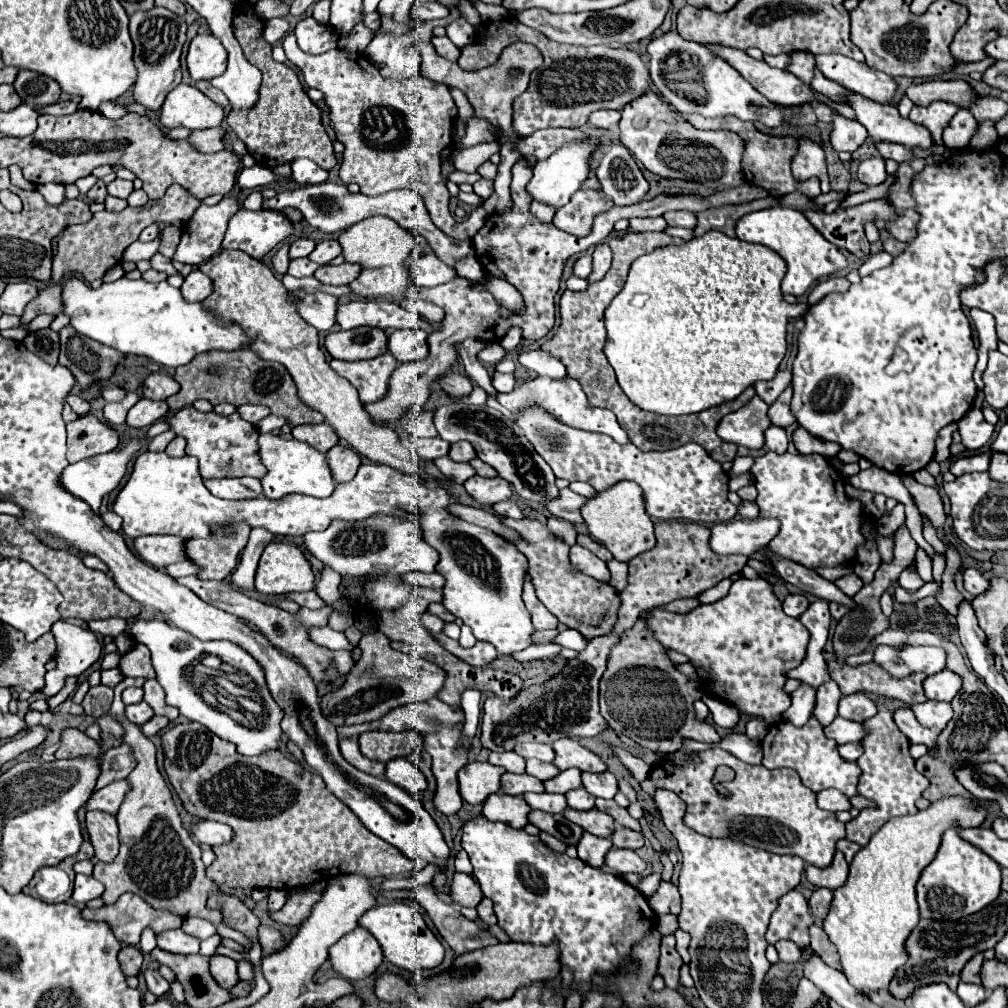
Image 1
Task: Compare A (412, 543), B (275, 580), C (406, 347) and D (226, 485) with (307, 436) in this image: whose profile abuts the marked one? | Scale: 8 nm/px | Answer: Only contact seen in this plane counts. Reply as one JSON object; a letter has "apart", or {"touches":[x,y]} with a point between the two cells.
{"A":"apart","B":"apart","C":"apart","D":"apart"}

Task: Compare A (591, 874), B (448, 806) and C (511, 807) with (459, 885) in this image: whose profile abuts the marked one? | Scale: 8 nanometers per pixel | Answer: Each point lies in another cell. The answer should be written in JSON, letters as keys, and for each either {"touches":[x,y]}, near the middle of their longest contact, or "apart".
{"A":{"touches":[478,885]},"B":"apart","C":"apart"}

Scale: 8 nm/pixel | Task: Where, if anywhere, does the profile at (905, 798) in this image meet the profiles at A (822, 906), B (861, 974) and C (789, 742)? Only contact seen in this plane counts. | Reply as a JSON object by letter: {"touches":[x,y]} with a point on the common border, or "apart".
{"A":"apart","B":{"touches":[888,821]},"C":{"touches":[858,776]}}

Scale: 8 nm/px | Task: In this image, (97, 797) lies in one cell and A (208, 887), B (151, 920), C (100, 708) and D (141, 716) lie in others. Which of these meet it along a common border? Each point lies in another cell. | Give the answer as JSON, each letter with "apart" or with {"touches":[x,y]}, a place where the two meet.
{"A":{"touches":[124,795]},"B":"apart","C":"apart","D":"apart"}

